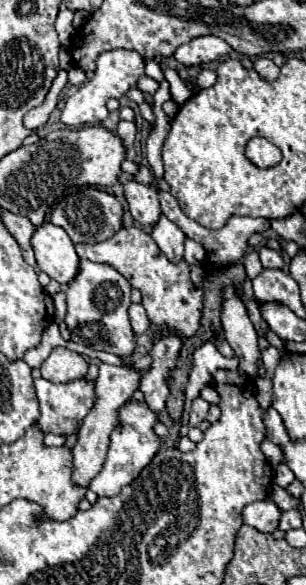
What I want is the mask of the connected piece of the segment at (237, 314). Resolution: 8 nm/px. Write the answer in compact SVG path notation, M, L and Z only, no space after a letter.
M224 288L224 304L222 304L222 328L226 334L228 344L232 346L236 358L238 358L238 372L254 380L258 376L258 362L260 362L260 350L258 350L258 334L248 318L246 306L242 300L234 294L232 288Z

